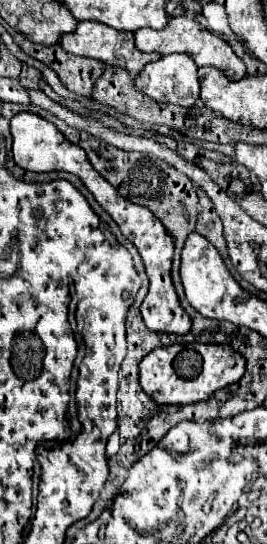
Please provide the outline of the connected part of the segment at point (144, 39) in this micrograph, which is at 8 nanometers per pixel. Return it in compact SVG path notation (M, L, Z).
M172 17L164 29L154 31L154 29L148 29L148 27L146 27L146 29L136 31L134 37L136 37L136 49L140 49L140 51L144 51L144 53L148 53L148 51L156 51L156 53L160 53L160 55L186 53L186 55L192 57L192 61L194 61L198 67L212 65L212 67L220 69L222 73L226 73L226 77L232 79L232 81L240 81L240 79L246 75L244 63L242 63L240 57L230 49L230 45L228 45L222 37L210 33L208 29L204 29L200 23L196 23L196 21L190 19L190 17Z

